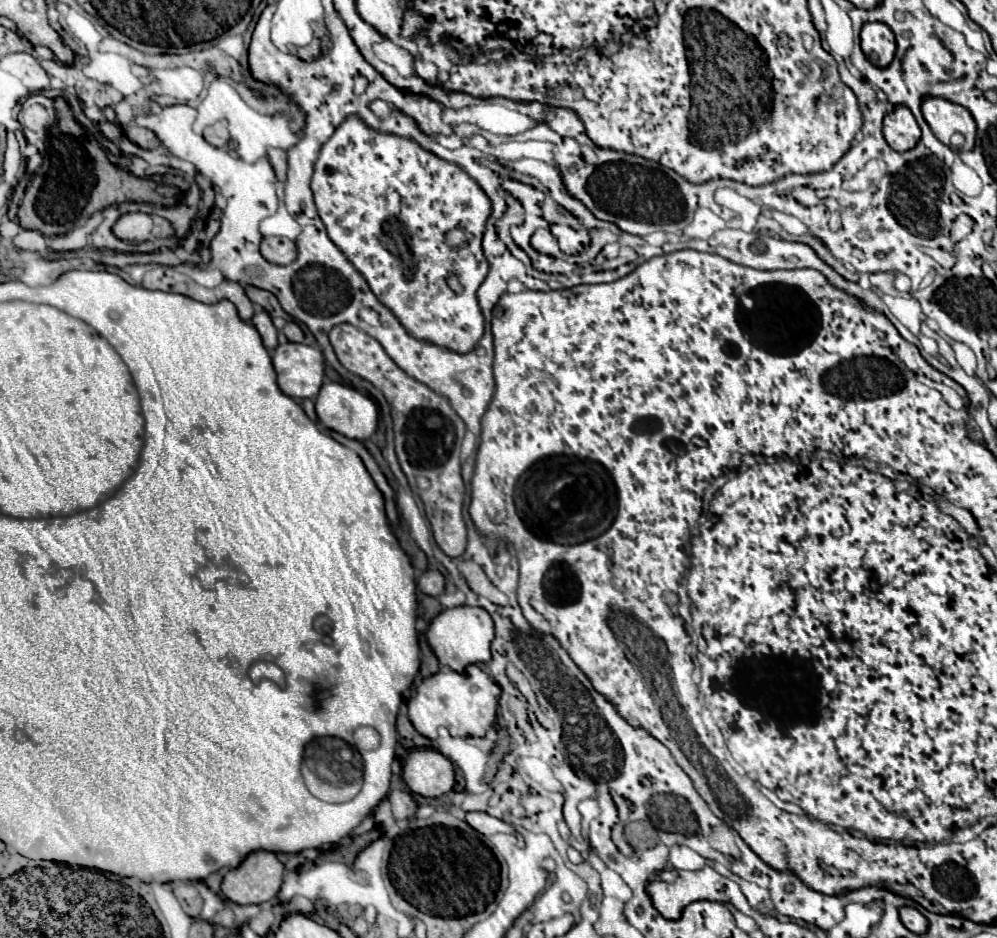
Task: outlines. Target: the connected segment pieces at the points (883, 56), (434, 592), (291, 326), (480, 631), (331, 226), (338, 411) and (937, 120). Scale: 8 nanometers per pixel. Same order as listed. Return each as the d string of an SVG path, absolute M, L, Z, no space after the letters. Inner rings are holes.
M878 21L866 23L860 31L860 39L862 39L862 51L874 65L886 67L892 61L896 51L896 41L888 25L882 25Z
M428 569L418 577L418 589L426 595L438 597L444 591L444 577L436 569Z
M294 321L286 323L284 329L282 329L282 333L286 335L288 341L296 341L296 343L302 343L302 341L304 341L304 333L302 333L302 329L300 329Z
M460 605L454 609L444 609L428 627L426 633L428 645L438 657L440 665L450 667L456 673L462 673L466 665L488 663L490 661L490 643L494 639L494 621L482 607Z
M350 115L322 147L314 165L312 191L328 237L366 279L376 299L382 301L394 313L394 317L406 327L406 331L414 339L462 355L470 353L476 347L476 343L482 339L484 329L484 317L476 301L476 291L490 269L482 253L482 233L486 231L486 221L490 219L492 205L486 193L482 193L482 187L460 165L442 161L434 153L422 149L416 141L410 141L410 137L380 133L368 127L358 115ZM392 217L398 217L412 235L410 249L415 268L413 274L406 274L404 263L378 241L382 231L382 219ZM452 227L468 229L474 237L460 249L450 249L446 245L446 231L450 231ZM450 277L458 279L458 287L450 285Z
M340 383L322 385L322 389L316 397L316 415L324 427L338 431L338 433L346 435L348 439L356 439L356 441L370 439L378 427L378 409L374 405L374 401L368 395L356 391L348 385L340 385Z
M924 97L922 99L922 115L930 125L932 133L944 143L950 145L950 137L954 133L964 135L964 145L960 149L968 151L974 147L976 137L976 121L970 111L962 105L954 105L942 97Z

